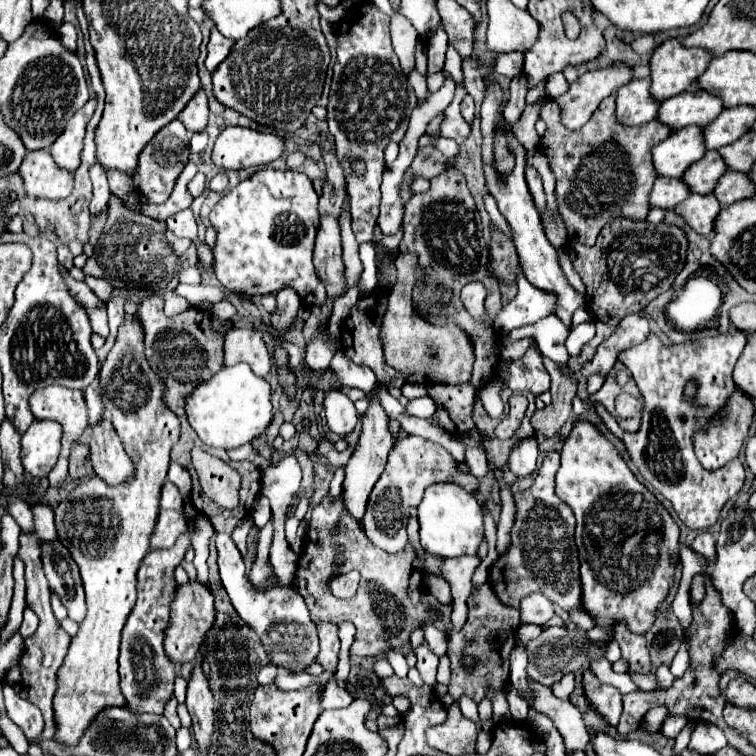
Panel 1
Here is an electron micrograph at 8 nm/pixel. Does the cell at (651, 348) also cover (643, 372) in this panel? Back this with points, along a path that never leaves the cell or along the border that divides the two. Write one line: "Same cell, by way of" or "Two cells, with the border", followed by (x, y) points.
Same cell, by way of (648, 360)

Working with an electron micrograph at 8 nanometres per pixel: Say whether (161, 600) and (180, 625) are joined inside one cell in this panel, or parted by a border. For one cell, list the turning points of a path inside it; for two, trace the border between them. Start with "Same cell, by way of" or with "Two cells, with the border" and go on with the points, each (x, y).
Two cells, with the border (178, 585), (176, 598), (171, 606), (171, 623), (164, 637), (166, 655), (169, 655), (169, 658), (178, 667)

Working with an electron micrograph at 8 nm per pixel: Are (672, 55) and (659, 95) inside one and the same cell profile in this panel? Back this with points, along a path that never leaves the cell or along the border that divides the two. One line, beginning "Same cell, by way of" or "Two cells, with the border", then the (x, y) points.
Same cell, by way of (657, 73)

